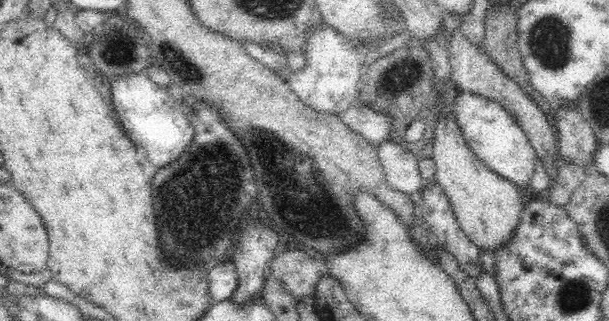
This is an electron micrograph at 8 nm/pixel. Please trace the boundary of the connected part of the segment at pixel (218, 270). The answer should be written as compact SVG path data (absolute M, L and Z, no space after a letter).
M226 260L213 264L213 268L207 272L207 280L209 280L209 295L213 302L229 299L238 284L235 263L231 260Z

